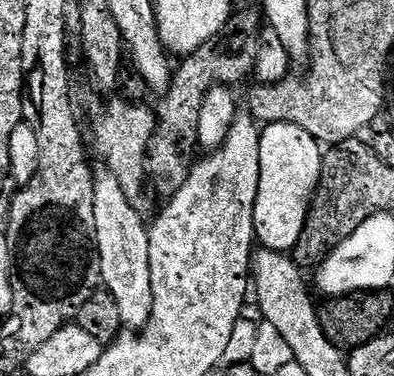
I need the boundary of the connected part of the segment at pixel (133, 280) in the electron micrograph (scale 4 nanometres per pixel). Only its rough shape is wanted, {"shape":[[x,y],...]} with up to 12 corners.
{"shape":[[105,167],[94,206],[103,286],[144,329],[154,292],[147,222]]}

